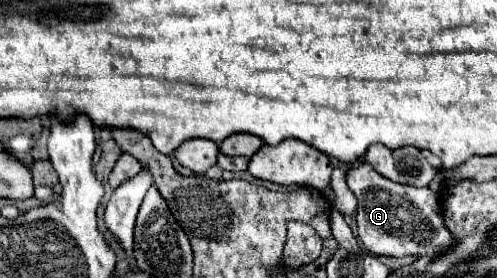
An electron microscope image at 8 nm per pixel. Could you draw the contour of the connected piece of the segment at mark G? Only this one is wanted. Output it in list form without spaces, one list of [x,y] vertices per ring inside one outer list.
[[[362,162],[348,170],[348,186],[358,198],[358,236],[366,250],[376,256],[430,256],[436,258],[454,246],[454,236],[444,226],[442,208],[436,204],[436,194],[428,188],[414,188],[382,178]]]

